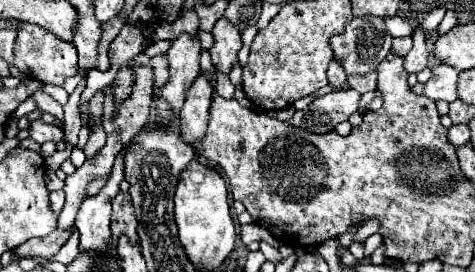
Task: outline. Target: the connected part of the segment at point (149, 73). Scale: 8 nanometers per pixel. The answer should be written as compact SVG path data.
M145 53L133 59L135 77L137 77L133 85L133 93L127 101L117 105L117 111L115 111L115 101L111 95L111 85L105 87L103 129L105 133L119 131L119 137L125 145L139 133L139 129L147 121L147 111L151 103L151 85L153 85L153 69L147 65L147 61L149 57Z

